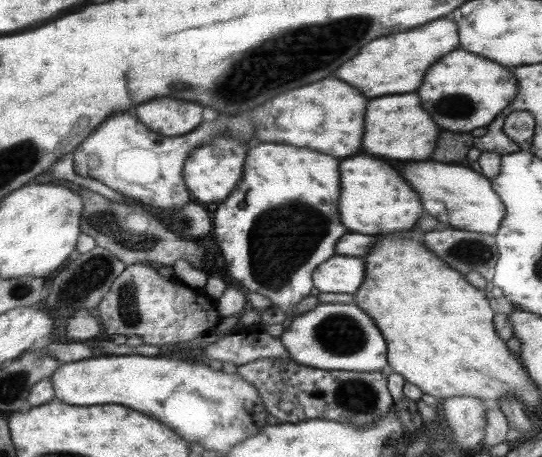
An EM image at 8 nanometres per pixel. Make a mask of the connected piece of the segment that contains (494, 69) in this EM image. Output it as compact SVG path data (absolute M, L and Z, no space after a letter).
M465 50L449 52L445 60L439 60L433 68L429 68L429 76L425 76L425 84L421 84L417 94L425 100L425 110L433 116L433 120L437 120L439 128L471 133L475 128L489 126L495 116L517 98L517 91L520 90L517 78L503 66Z

